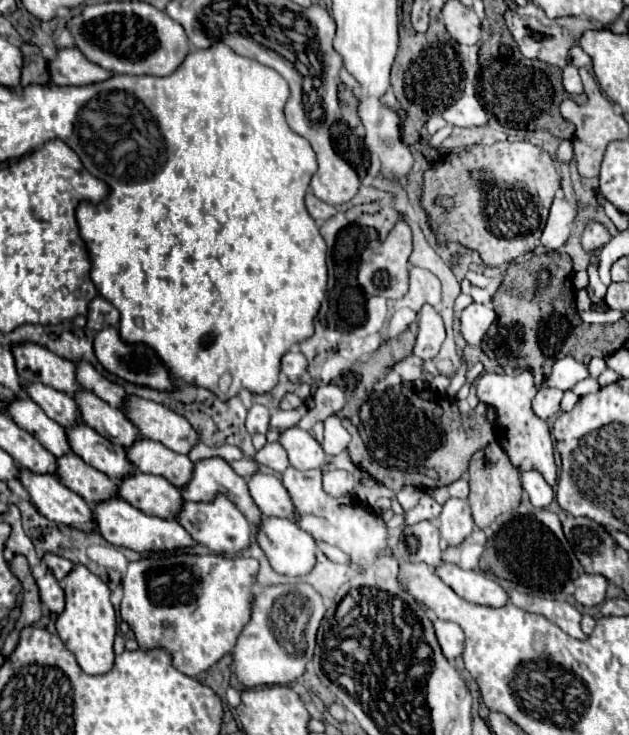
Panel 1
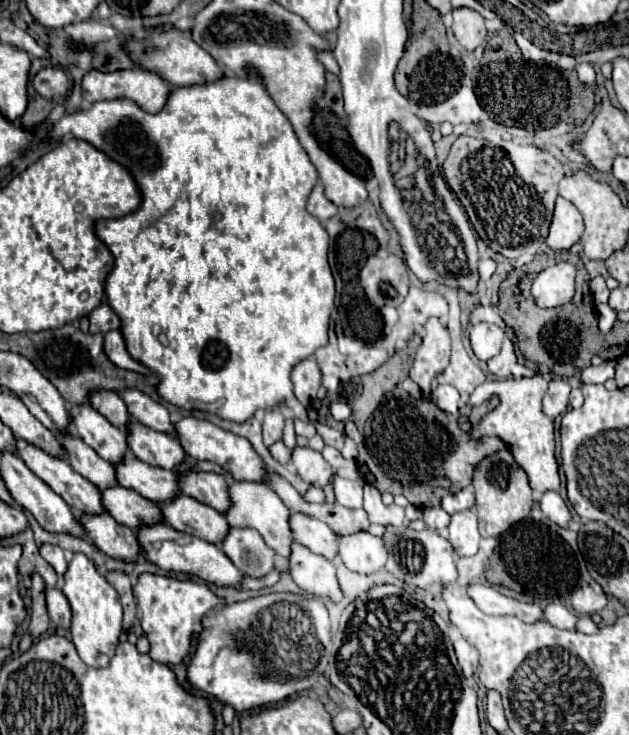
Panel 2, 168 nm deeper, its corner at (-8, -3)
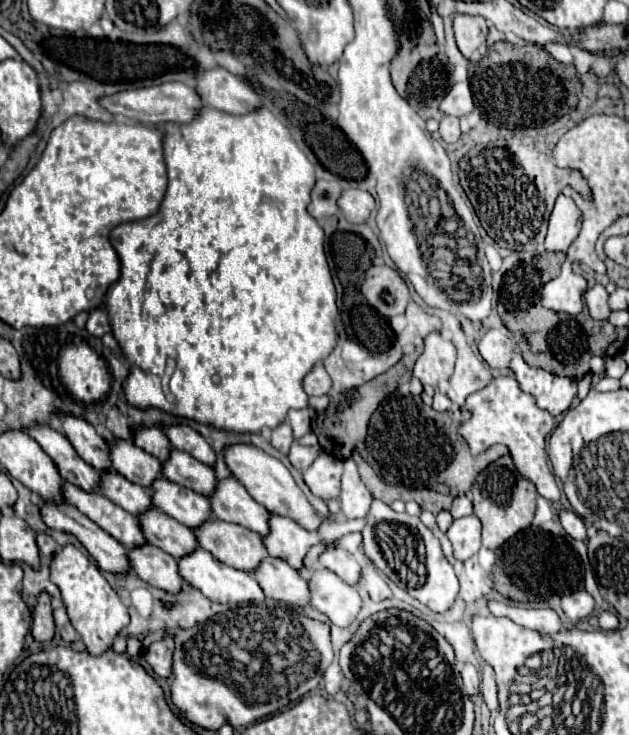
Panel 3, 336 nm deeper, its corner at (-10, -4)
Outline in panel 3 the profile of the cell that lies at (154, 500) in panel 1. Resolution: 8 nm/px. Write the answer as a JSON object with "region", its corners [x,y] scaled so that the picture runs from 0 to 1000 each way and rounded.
{"region":[[[335,706],[310,720],[320,747],[339,752],[351,766],[390,780],[402,780],[418,761],[428,758],[418,731],[390,717]]]}

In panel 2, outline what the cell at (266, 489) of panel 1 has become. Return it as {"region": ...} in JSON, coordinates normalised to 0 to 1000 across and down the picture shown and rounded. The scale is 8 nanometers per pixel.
{"region":[[[463,697],[459,699],[459,718],[466,721],[466,732],[479,740],[485,740],[501,754],[510,754],[517,759],[536,756],[536,729],[526,724],[526,718],[485,699],[485,697]]]}

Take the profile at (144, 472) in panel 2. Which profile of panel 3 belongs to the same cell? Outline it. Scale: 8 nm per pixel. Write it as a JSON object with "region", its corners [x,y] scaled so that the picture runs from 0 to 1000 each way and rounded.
{"region":[[[250,652],[240,660],[243,668],[243,687],[275,703],[278,709],[291,712],[300,720],[316,720],[329,706],[335,706],[339,695],[332,682],[310,682],[310,671],[294,665],[269,652]]]}

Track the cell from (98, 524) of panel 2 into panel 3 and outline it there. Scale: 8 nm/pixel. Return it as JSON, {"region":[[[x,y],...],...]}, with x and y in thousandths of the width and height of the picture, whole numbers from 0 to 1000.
{"region":[[[227,741],[205,750],[205,761],[218,785],[234,790],[243,799],[253,799],[266,807],[285,807],[294,796],[294,788],[285,782],[281,763],[259,752],[253,744]]]}

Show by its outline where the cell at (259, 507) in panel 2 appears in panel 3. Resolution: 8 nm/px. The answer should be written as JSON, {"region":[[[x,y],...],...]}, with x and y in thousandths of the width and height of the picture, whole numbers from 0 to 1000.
{"region":[[[434,701],[428,712],[431,712],[431,725],[421,728],[421,741],[428,747],[428,755],[456,763],[475,780],[485,777],[482,761],[494,747],[494,741],[514,736],[514,731],[542,731],[552,725],[552,717],[545,712],[514,712],[504,725],[482,720],[459,703]]]}

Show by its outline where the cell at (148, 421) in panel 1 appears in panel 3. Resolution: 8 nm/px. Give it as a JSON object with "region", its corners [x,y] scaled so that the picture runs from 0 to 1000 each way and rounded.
{"region":[[[370,605],[358,611],[358,627],[361,635],[370,641],[374,652],[380,657],[390,660],[390,665],[415,684],[428,693],[428,698],[434,701],[450,701],[459,706],[469,706],[479,717],[485,717],[488,722],[504,722],[507,714],[514,712],[510,701],[498,693],[498,687],[488,682],[485,671],[475,665],[475,660],[469,657],[466,646],[459,644],[459,638],[440,627],[437,622],[418,616],[415,611],[402,608],[402,605]]]}

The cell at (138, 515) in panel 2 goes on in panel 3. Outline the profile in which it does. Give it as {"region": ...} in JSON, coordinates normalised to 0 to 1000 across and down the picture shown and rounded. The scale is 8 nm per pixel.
{"region":[[[246,690],[221,701],[218,706],[224,712],[231,733],[278,761],[304,755],[304,750],[310,750],[316,741],[310,722],[291,717],[288,712],[281,712],[278,706],[272,706],[269,701]]]}

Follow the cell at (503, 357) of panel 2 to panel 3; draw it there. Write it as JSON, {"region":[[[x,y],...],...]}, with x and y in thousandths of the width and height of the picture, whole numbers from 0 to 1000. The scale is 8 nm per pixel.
{"region":[[[819,478],[812,502],[825,518],[828,532],[851,540],[854,554],[873,559],[889,567],[905,556],[911,543],[917,540],[917,518],[908,513],[889,513],[860,501],[841,499],[828,480]]]}

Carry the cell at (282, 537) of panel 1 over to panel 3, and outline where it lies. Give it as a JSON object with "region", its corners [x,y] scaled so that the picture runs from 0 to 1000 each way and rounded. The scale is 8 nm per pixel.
{"region":[[[514,771],[501,774],[491,788],[494,801],[494,823],[520,837],[520,842],[536,853],[555,853],[568,834],[574,831],[574,810],[564,799],[545,793],[529,777]]]}

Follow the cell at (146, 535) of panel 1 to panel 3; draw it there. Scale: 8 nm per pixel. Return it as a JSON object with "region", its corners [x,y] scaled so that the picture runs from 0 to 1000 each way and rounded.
{"region":[[[313,747],[310,752],[285,761],[285,777],[294,785],[294,790],[300,796],[307,796],[310,801],[316,801],[329,815],[335,815],[339,820],[374,820],[374,823],[418,823],[421,810],[412,799],[412,793],[405,790],[402,782],[377,777],[370,771],[361,771],[358,766],[348,766],[348,761],[342,761],[332,750]]]}

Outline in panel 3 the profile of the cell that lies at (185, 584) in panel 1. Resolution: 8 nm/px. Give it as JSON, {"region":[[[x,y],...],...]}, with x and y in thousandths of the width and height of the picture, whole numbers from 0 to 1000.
{"region":[[[262,867],[259,872],[240,875],[227,886],[227,894],[237,902],[237,907],[259,924],[266,924],[272,916],[272,891],[275,891],[275,869],[272,867]]]}

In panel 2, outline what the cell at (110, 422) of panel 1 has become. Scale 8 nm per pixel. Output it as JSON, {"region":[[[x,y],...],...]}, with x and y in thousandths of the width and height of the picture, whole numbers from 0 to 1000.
{"region":[[[208,571],[202,588],[205,612],[227,629],[240,634],[256,634],[266,639],[275,639],[285,629],[297,623],[294,612],[275,596],[272,590],[250,590],[246,585],[237,585],[234,580],[224,580],[221,574]]]}

